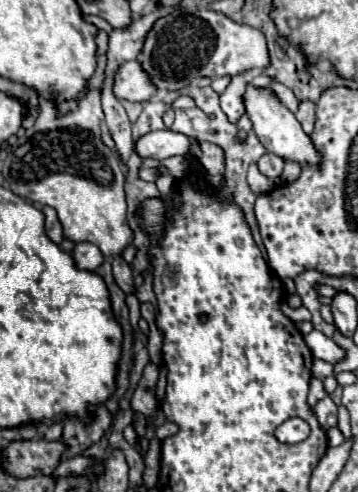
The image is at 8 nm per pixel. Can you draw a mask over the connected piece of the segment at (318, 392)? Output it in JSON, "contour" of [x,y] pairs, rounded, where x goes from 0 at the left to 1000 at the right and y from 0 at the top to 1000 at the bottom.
{"contour":[[[874,768],[874,772],[869,772],[869,793],[863,793],[863,809],[858,809],[863,825],[869,825],[869,829],[880,829],[880,821],[885,821],[891,813],[908,809],[913,803],[916,801],[905,791],[899,774],[891,772],[891,768]]]}

